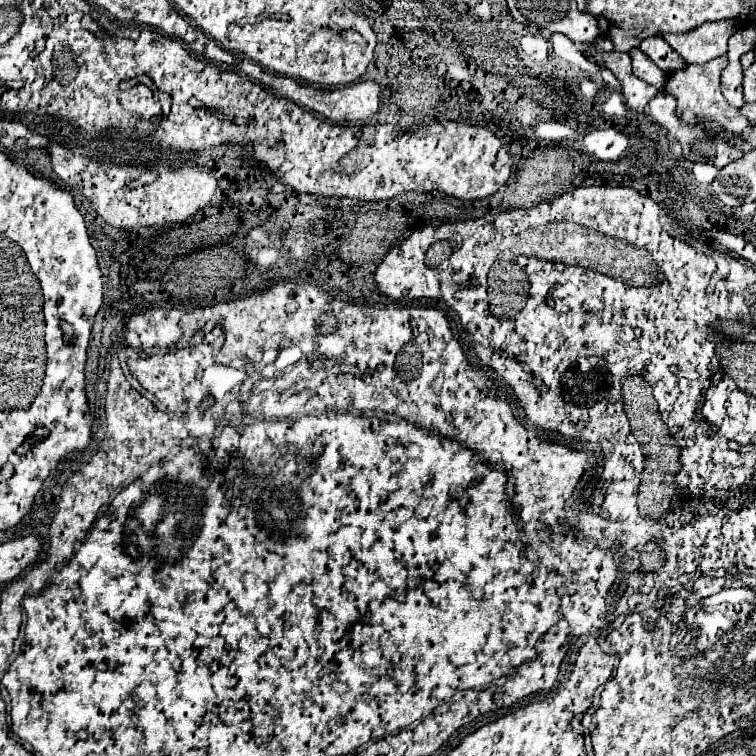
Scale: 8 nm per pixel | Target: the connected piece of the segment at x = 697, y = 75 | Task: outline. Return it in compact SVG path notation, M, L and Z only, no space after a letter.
M727 57L713 59L713 61L705 63L705 65L689 65L687 69L677 71L677 73L671 73L667 77L665 91L677 97L677 115L687 123L692 121L691 113L695 113L695 117L703 117L703 119L709 119L709 121L717 121L721 127L729 129L731 133L743 133L743 129L751 127L753 123L747 121L741 115L739 109L731 107L725 101L725 97L723 97L723 93L719 89L719 75L725 69L725 65L727 65Z

